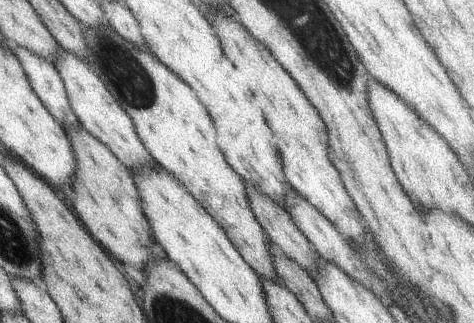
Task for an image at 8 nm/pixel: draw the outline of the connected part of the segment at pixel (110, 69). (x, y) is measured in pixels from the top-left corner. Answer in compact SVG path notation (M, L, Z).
M83 24L81 26L86 44L88 65L129 115L129 118L133 121L136 135L147 149L147 152L157 164L179 180L191 196L205 208L206 212L225 231L239 254L260 277L275 279L278 283L281 283L272 265L271 242L251 210L246 193L246 184L225 160L217 142L214 122L207 109L201 104L195 91L174 72L171 72L170 68L160 63L149 50L144 51L133 46L113 27L109 26L106 29L101 27L100 31L96 31L95 28L89 28Z

